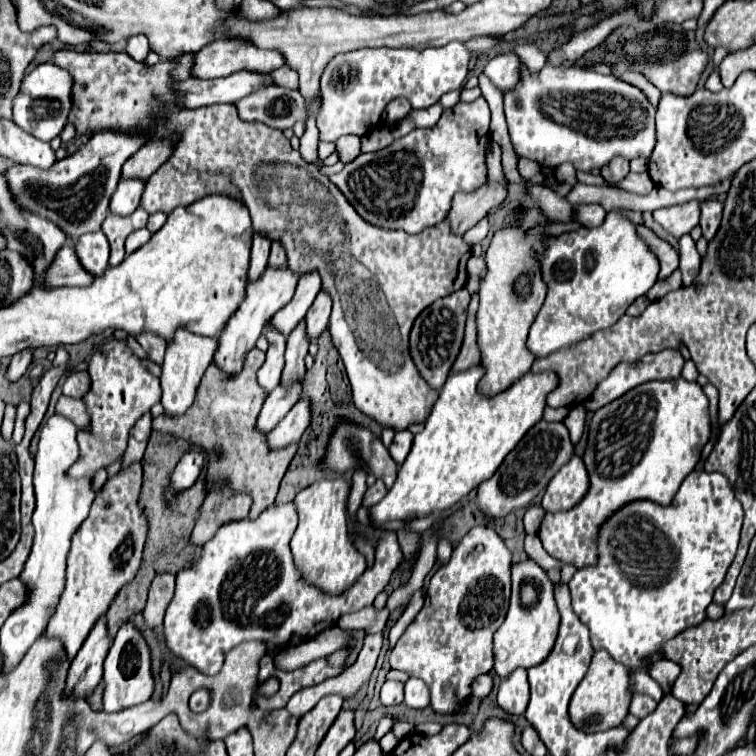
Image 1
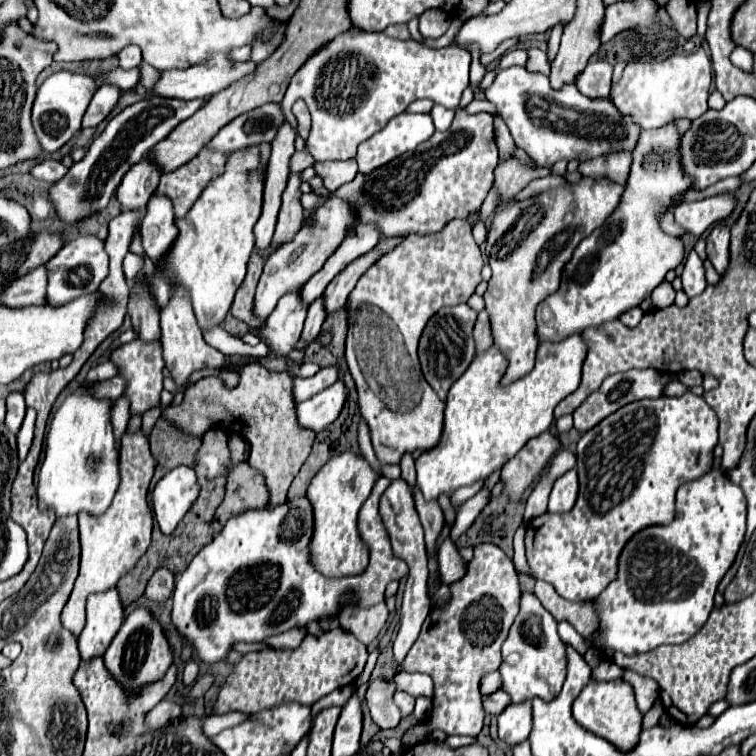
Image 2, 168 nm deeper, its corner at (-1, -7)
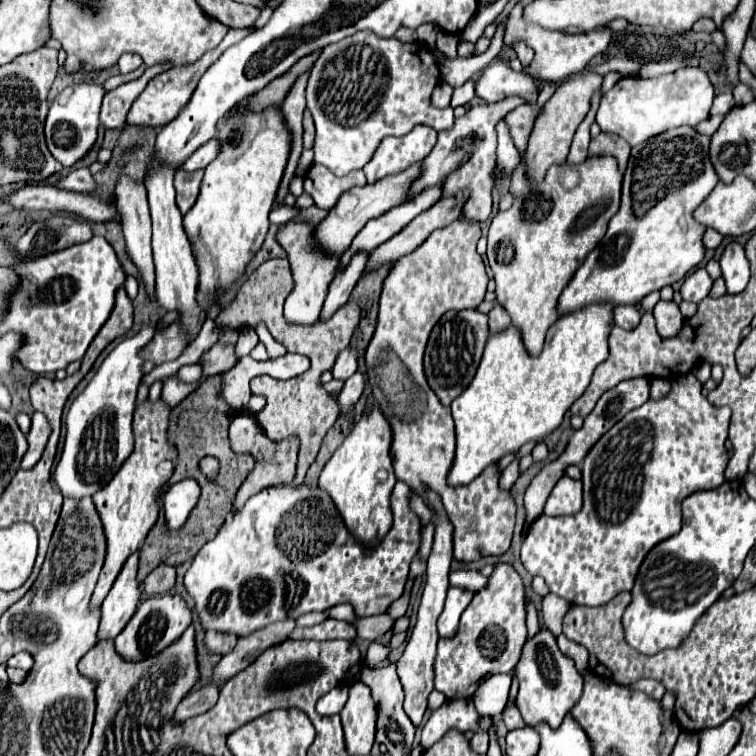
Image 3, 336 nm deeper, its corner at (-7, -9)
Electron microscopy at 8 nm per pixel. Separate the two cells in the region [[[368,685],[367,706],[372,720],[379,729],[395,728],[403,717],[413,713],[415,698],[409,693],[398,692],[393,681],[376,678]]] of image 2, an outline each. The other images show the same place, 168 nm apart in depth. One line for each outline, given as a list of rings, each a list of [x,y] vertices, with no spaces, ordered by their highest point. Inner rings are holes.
[[[376,678],[368,685],[366,701],[372,720],[381,730],[395,728],[402,719],[399,708],[393,702],[396,684]]]
[[[396,691],[396,693],[393,694],[393,702],[395,702],[397,708],[399,708],[402,718],[413,713],[415,698],[409,695],[409,693]]]

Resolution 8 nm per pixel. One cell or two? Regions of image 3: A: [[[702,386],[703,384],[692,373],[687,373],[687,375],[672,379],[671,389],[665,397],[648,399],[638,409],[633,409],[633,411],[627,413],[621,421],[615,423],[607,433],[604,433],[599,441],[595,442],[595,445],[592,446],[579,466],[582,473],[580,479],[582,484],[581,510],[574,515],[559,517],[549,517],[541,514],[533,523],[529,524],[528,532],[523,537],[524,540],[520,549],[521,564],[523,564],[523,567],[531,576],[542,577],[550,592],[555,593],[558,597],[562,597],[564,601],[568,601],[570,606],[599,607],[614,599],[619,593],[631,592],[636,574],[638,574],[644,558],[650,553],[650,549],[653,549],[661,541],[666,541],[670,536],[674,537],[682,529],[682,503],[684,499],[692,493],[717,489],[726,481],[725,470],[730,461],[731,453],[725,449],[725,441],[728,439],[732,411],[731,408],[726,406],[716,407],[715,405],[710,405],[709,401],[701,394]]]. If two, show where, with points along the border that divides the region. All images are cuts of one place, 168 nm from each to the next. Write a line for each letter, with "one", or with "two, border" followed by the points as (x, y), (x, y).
A: one

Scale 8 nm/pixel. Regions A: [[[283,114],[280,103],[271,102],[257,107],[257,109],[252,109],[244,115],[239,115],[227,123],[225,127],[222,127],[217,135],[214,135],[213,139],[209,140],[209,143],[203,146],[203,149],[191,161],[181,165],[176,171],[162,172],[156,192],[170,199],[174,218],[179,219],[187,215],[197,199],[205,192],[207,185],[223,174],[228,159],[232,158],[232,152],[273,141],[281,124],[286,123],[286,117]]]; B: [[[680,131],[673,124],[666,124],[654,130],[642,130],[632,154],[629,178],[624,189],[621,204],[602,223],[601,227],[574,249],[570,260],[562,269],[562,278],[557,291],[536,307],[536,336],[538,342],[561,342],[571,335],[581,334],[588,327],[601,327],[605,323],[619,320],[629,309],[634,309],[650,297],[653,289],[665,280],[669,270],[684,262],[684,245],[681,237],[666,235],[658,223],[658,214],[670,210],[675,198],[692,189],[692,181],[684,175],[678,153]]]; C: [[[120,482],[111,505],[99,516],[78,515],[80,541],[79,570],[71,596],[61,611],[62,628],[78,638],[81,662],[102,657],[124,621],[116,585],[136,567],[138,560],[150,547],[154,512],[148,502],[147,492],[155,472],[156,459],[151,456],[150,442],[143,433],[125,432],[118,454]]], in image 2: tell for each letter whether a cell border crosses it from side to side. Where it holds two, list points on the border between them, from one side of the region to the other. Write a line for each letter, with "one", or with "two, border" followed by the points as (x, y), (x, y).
A: two, border (206, 146), (219, 149), (222, 152), (231, 152)
B: one
C: two, border (115, 588), (95, 592), (86, 600), (85, 624), (78, 637)

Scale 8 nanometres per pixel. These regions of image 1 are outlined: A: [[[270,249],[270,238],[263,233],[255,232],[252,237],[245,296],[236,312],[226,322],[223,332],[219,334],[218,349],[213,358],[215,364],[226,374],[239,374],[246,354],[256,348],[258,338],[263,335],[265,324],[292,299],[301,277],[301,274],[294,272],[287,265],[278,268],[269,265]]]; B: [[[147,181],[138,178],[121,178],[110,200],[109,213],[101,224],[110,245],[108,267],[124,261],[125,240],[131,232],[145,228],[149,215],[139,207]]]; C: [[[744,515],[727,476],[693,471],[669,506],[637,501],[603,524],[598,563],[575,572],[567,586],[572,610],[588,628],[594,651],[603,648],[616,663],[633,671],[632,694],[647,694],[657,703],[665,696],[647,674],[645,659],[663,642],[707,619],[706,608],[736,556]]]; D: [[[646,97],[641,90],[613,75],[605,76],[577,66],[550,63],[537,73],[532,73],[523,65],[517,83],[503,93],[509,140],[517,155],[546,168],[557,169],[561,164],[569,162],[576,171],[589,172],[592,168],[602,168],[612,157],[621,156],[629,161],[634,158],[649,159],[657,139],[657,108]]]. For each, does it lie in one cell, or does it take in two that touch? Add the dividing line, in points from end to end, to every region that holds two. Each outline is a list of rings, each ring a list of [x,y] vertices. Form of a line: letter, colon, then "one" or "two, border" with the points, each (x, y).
A: two, border (268, 265), (257, 278), (253, 280), (247, 279)
B: two, border (138, 207), (128, 215), (109, 213)
C: one
D: one

